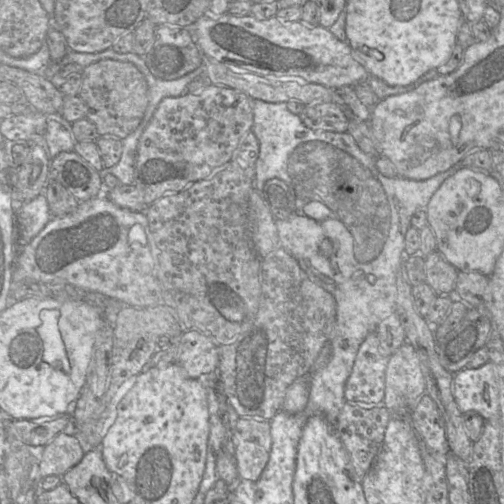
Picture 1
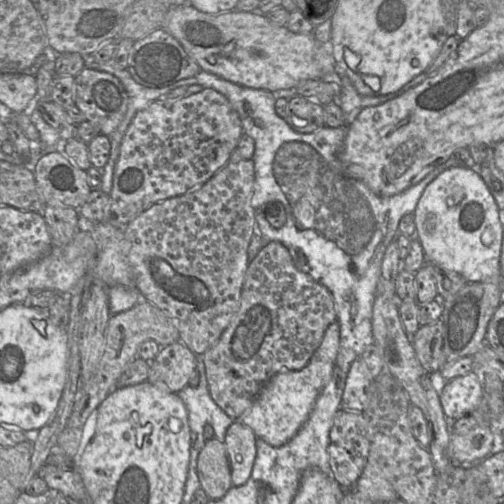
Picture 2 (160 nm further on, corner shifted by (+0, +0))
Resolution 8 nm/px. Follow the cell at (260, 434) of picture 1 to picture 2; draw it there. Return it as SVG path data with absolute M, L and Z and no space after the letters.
M234 421L227 429L224 444L232 486L241 486L249 479L256 458L256 441L253 430L240 421Z

